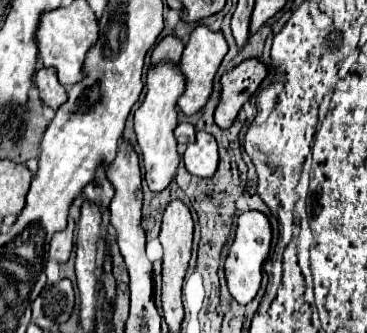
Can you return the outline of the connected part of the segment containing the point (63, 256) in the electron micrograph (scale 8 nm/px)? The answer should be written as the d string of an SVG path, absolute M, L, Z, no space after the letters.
M69 219L67 229L59 231L53 235L51 239L51 247L49 247L49 259L55 263L67 263L71 249L73 249L73 219Z

